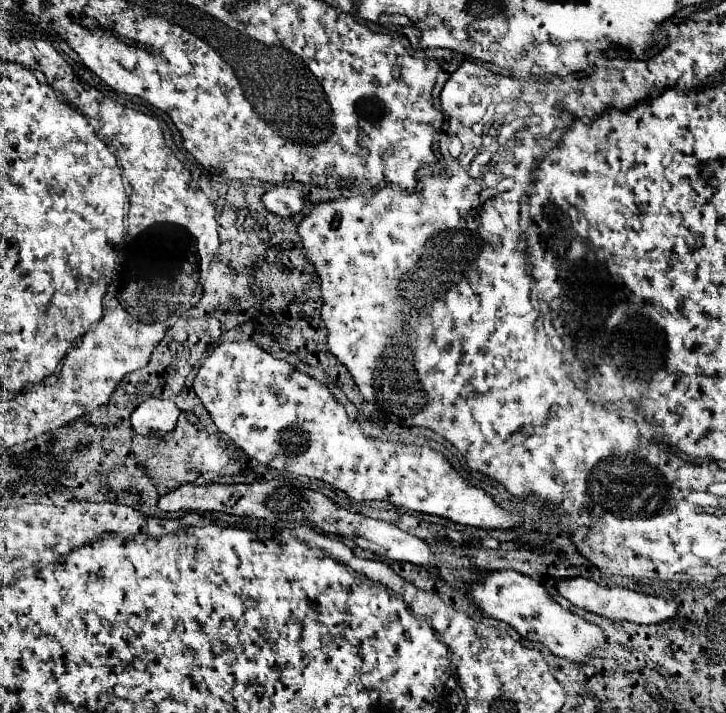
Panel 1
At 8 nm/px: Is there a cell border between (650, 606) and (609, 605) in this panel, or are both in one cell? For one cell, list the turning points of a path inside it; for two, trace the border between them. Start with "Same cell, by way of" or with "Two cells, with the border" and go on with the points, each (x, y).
Same cell, by way of (629, 601)

